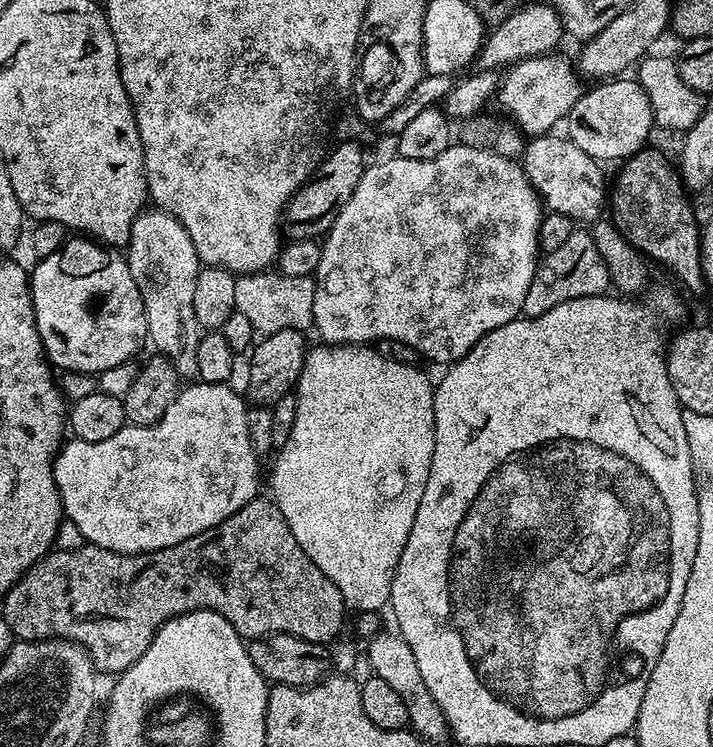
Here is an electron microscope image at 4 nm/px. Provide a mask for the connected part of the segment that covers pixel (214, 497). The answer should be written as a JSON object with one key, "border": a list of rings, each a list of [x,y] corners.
{"border":[[[192,382],[189,386],[181,387],[176,400],[168,407],[166,414],[156,424],[146,424],[143,426],[125,426],[114,434],[114,438],[106,438],[106,442],[82,442],[72,438],[61,447],[56,453],[56,458],[52,462],[52,477],[56,483],[56,489],[60,495],[60,501],[64,507],[66,519],[74,522],[78,530],[82,530],[85,541],[90,544],[97,544],[100,548],[114,550],[115,552],[125,552],[134,554],[135,552],[153,552],[162,550],[166,546],[174,546],[186,538],[194,538],[194,534],[202,534],[202,530],[210,530],[218,526],[230,514],[242,510],[246,502],[257,499],[260,488],[260,464],[261,457],[256,455],[254,446],[250,442],[248,433],[248,410],[249,405],[245,397],[240,396],[228,384],[205,384],[203,382]]]}

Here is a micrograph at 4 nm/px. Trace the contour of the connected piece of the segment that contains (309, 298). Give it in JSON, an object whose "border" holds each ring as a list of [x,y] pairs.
{"border":[[[276,270],[240,274],[234,282],[234,306],[236,311],[246,314],[250,326],[261,337],[278,334],[278,330],[307,333],[313,327],[315,289],[312,276],[288,277]]]}

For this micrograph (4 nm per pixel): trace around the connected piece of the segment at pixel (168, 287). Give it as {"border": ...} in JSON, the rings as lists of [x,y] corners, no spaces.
{"border":[[[145,210],[130,232],[126,259],[130,274],[134,274],[134,282],[138,282],[138,294],[142,294],[150,344],[171,362],[182,378],[195,377],[202,329],[198,318],[194,318],[194,282],[198,282],[202,265],[194,250],[194,242],[190,242],[190,234],[186,234],[178,218],[169,212]]]}

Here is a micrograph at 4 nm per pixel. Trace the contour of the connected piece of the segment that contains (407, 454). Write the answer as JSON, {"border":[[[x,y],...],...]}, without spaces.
{"border":[[[337,344],[335,346],[319,346],[320,348],[309,347],[307,349],[304,365],[302,366],[302,374],[298,378],[294,389],[296,398],[296,409],[294,410],[294,426],[290,426],[290,438],[286,438],[286,442],[275,453],[276,461],[272,464],[272,492],[271,499],[276,501],[278,510],[282,510],[282,518],[286,518],[286,526],[290,526],[290,534],[294,534],[294,538],[298,538],[298,546],[302,546],[302,550],[306,550],[306,554],[310,558],[310,562],[314,562],[314,566],[318,566],[318,570],[322,570],[322,574],[326,574],[326,578],[330,578],[330,582],[334,582],[334,586],[338,586],[338,590],[342,594],[345,605],[349,609],[356,608],[357,613],[381,611],[380,607],[387,605],[392,598],[392,583],[394,582],[394,574],[398,566],[398,558],[402,558],[402,550],[406,546],[406,538],[410,538],[412,527],[414,526],[414,518],[418,514],[418,502],[422,502],[422,490],[426,490],[426,482],[430,478],[430,462],[434,458],[434,442],[436,441],[436,427],[434,426],[434,384],[428,381],[428,376],[422,369],[418,368],[415,363],[403,364],[402,362],[390,362],[389,359],[382,358],[382,354],[377,352],[375,347],[365,346],[362,344]]]}

